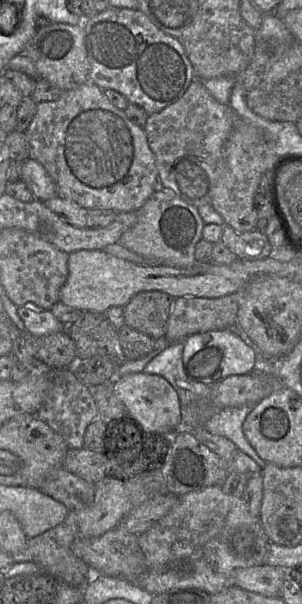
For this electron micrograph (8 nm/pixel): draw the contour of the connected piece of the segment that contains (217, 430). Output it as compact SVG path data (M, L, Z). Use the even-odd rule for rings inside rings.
M248 406L224 408L208 419L205 428L209 432L223 436L233 442L239 450L263 468L267 462L260 458L243 433L242 426L249 411L250 407Z

